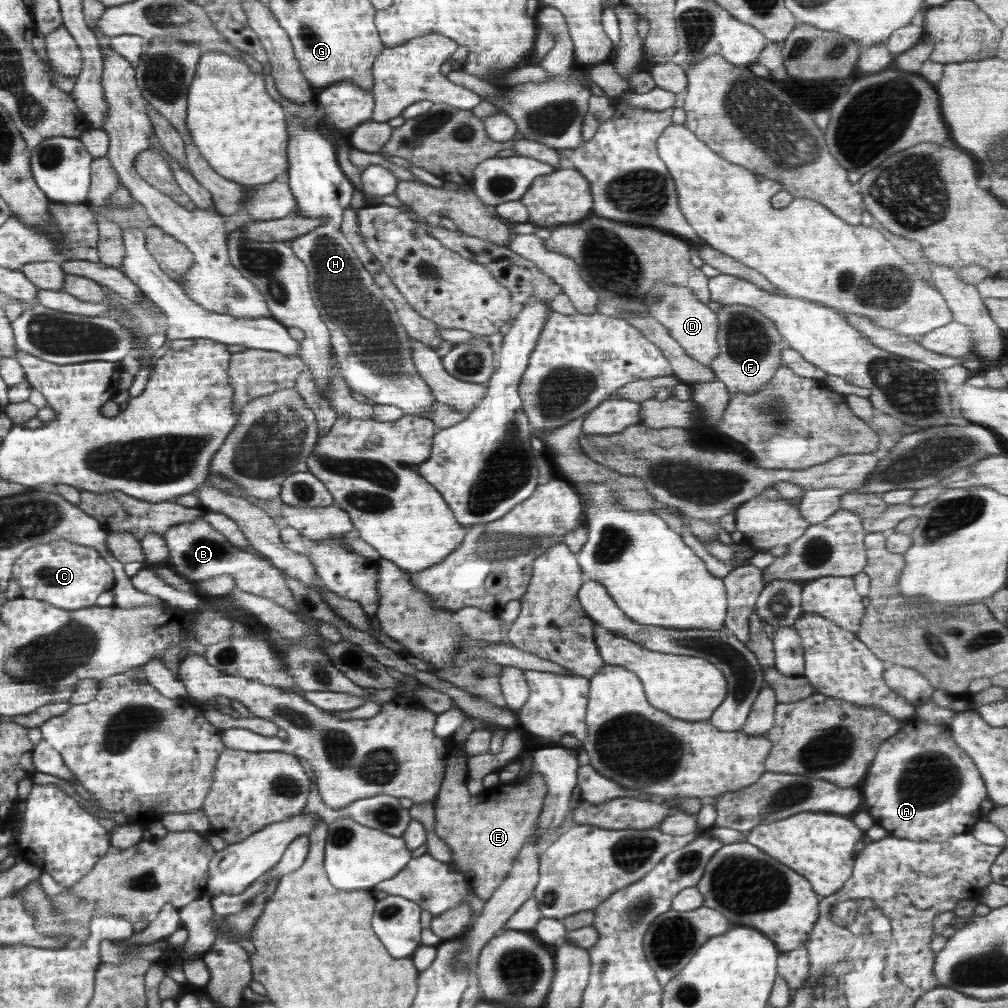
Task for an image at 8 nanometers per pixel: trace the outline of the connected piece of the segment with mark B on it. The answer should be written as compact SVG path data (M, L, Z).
M198 517L192 521L174 525L164 533L166 546L169 548L168 564L176 573L194 582L200 582L218 575L230 574L236 580L235 590L244 594L250 593L259 597L266 597L282 605L282 607L300 616L298 606L292 598L290 588L286 586L282 574L276 566L270 566L269 560L264 560L256 554L244 552L230 544L219 532L216 532L203 517Z

